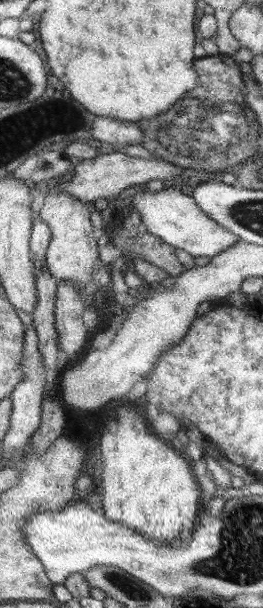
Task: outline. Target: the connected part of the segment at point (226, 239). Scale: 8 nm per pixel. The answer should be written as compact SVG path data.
M176 186L164 187L155 192L140 190L132 196L131 207L132 211L139 213L140 225L145 232L156 236L171 247L183 249L193 258L212 258L235 245L238 239L228 229L221 227L210 216L205 215L187 191Z

